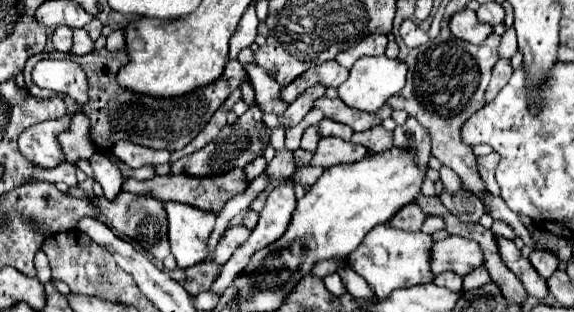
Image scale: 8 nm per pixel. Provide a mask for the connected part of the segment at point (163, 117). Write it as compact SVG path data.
M107 48L99 50L99 52L91 52L91 54L61 54L61 52L41 52L35 54L33 58L29 58L29 62L25 64L25 86L29 90L31 96L35 98L49 98L49 94L43 94L43 90L39 90L39 86L31 80L31 70L35 66L35 62L51 58L51 54L55 58L67 58L67 60L75 60L89 76L91 86L89 86L89 104L79 106L75 100L71 100L69 96L63 96L65 104L67 104L67 114L61 118L61 132L69 130L71 126L71 118L77 112L83 112L89 120L91 120L91 130L89 130L89 140L95 146L97 152L111 152L111 148L115 146L115 142L119 140L131 140L133 144L139 146L147 146L147 148L155 148L155 150L181 150L183 146L187 146L203 128L205 124L211 120L213 112L227 100L227 96L241 86L241 82L247 82L247 74L243 70L243 66L239 64L239 60L229 60L227 62L227 78L221 76L217 78L213 84L201 86L197 90L191 90L183 96L173 96L173 98L159 98L159 96L141 96L137 92L131 92L127 88L121 88L115 80L117 80L117 72L129 62L127 50L117 50L117 52L109 52Z

